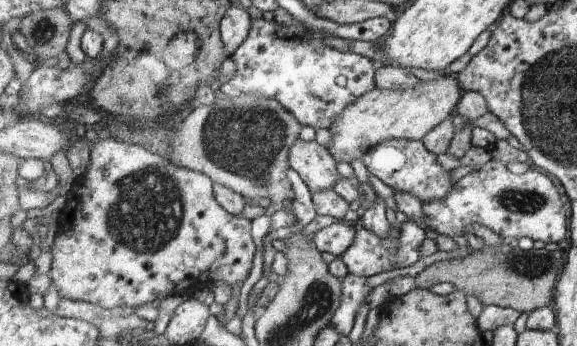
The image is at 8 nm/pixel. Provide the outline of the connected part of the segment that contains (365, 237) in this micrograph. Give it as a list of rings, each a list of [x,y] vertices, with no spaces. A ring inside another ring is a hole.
[[[358,226],[354,244],[341,256],[349,274],[368,278],[398,268],[395,250],[399,247],[402,227],[399,231],[394,226],[392,229],[392,238],[381,239],[371,230]]]

